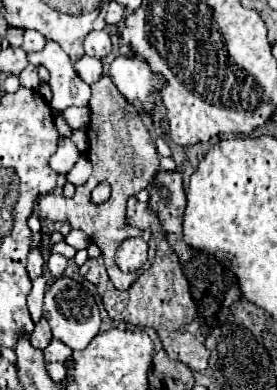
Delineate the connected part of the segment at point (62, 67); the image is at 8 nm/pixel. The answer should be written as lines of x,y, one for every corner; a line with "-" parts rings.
47,40
45,48
37,54
27,56
33,66
45,66
51,74
49,86
53,98
49,106
55,112
63,112
69,106
87,106
91,90
89,86
75,74
69,56
61,50
61,46
53,40

